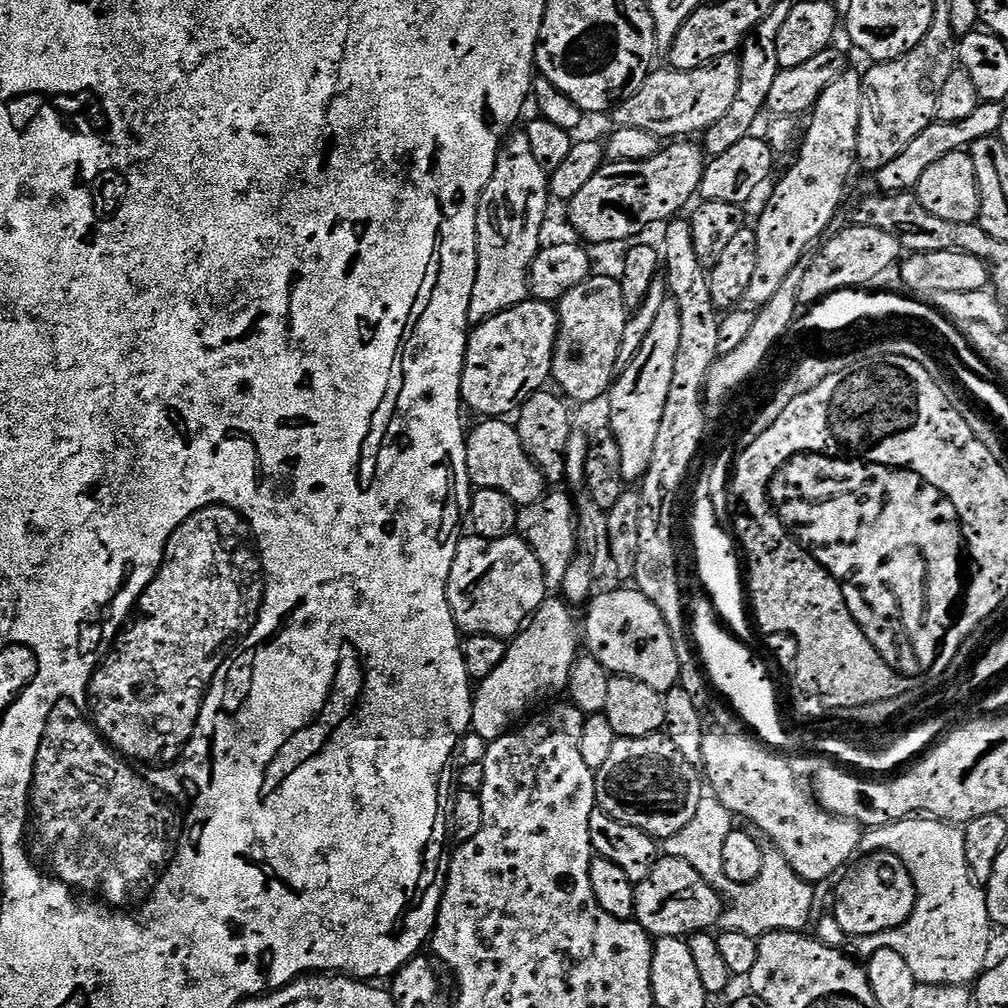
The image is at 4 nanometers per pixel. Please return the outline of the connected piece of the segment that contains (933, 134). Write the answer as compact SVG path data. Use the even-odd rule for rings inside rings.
M981 103L971 116L958 123L933 122L926 131L922 131L908 147L905 148L896 159L885 165L879 171L880 184L886 192L910 192L913 191L922 174L929 166L932 166L939 158L945 157L948 153L963 151L970 148L979 138L999 133L1002 118L1006 110L1001 103Z

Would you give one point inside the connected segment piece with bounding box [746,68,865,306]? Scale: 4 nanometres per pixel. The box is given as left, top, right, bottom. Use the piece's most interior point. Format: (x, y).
(803, 205)

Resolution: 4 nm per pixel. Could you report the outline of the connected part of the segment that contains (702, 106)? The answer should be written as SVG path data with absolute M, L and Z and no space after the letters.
M721 57L716 63L711 65L707 65L703 68L696 69L692 72L678 72L673 68L666 68L666 70L657 69L652 73L649 73L648 80L643 86L637 91L636 93L632 94L632 97L636 99L634 102L634 122L636 122L636 129L644 130L659 139L662 140L674 140L677 138L684 138L686 134L692 134L697 132L697 134L703 133L709 127L715 125L719 120L724 118L724 116L728 115L732 104L734 104L735 100L737 99L737 94L739 94L739 86L740 86L740 65L741 63L735 57Z

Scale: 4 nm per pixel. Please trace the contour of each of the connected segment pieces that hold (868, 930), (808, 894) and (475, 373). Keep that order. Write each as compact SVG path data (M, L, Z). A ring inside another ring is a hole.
M873 851L871 855L836 900L836 924L848 936L879 937L905 924L916 909L916 882L902 858L893 852Z
M705 794L700 800L698 814L678 834L666 838L662 842L664 856L673 856L684 860L694 870L698 870L700 877L711 884L721 897L726 898L730 907L722 917L722 924L727 931L741 932L753 938L761 938L767 932L776 934L800 934L805 931L808 919L812 916L812 907L816 904L816 892L811 883L804 882L801 888L760 888L751 884L732 884L726 878L726 870L722 870L722 850L726 846L726 838L734 830L734 817L726 806L722 806L719 798ZM732 903L732 904L731 904Z
M527 298L506 311L477 323L469 331L468 345L464 355L464 369L460 379L460 398L465 409L477 412L480 418L508 418L523 405L528 397L541 391L552 375L552 356L555 353L560 318L551 303Z

